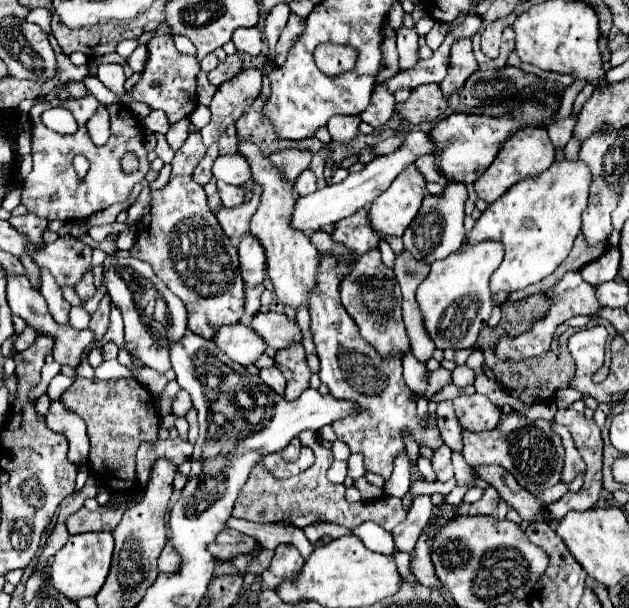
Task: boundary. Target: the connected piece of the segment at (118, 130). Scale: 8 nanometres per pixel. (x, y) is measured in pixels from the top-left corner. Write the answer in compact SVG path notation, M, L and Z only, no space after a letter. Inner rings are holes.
M87 93L85 97L77 99L77 97L69 97L69 99L59 99L55 97L53 101L47 103L39 103L35 105L35 109L31 109L31 123L33 123L33 149L31 149L31 157L33 157L33 171L29 173L29 177L23 181L21 191L21 203L35 215L41 215L49 221L55 219L63 219L63 221L71 221L71 219L87 219L89 215L107 209L113 203L121 203L129 197L131 189L143 181L145 173L149 171L149 159L147 159L147 149L143 147L143 125L139 123L139 119L131 113L129 107L125 105L107 105L107 111L111 115L111 137L103 147L97 147L85 129L85 123L91 115L95 115L97 107L101 103L95 99L93 93ZM51 107L67 107L79 129L73 135L59 135L55 131L49 131L43 121L41 121L41 113L45 109ZM133 151L139 157L139 171L133 175L127 175L121 171L119 159L127 153ZM75 155L85 155L87 159L91 159L91 167L87 171L87 175L83 179L79 179L77 171L73 169L73 157Z

